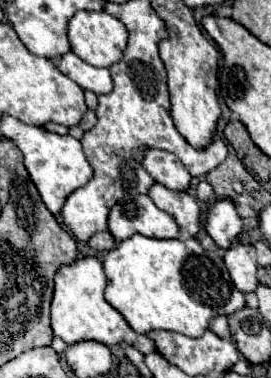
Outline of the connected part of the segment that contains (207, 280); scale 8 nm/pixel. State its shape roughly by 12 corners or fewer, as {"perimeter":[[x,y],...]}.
{"perimeter":[[135,234],[103,260],[137,334],[197,338],[245,296],[195,238]]}

